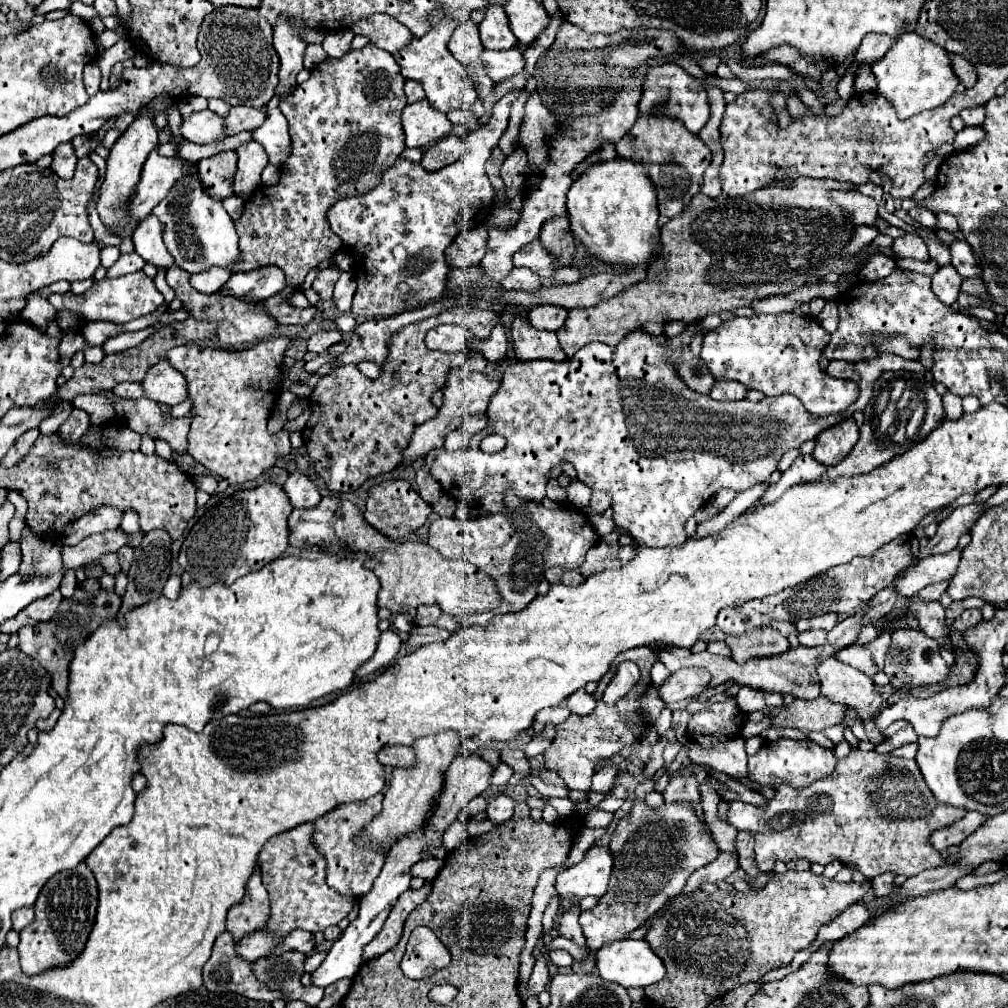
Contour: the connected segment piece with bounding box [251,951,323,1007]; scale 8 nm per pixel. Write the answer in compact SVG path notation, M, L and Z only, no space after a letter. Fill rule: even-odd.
M285 951L285 953L277 955L277 957L267 955L267 957L255 959L255 961L251 963L251 969L253 969L255 977L257 977L261 983L267 983L271 989L281 989L281 993L283 993L285 1001L301 999L301 1001L305 1001L307 1005L317 1007L317 1003L323 999L323 987L315 987L315 985L305 987L305 985L301 983L301 975L305 973L305 969L303 969L305 959L307 959L307 955L305 955L305 953L301 955L301 953L297 953L297 951Z

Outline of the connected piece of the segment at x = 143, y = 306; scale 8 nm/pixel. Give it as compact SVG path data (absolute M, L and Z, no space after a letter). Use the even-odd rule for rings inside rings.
M143 271L129 273L117 279L111 279L111 283L101 285L101 293L95 293L93 297L87 295L75 295L75 293L51 293L47 301L57 309L67 309L75 315L83 315L87 321L111 321L111 323L129 323L141 315L147 315L155 311L159 305L163 305L163 295L157 291L153 279L149 279Z

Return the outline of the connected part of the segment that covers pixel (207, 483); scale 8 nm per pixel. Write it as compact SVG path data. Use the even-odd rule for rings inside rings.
M194 476L193 483L195 486L207 492L208 494L213 494L218 487L218 480L213 476Z

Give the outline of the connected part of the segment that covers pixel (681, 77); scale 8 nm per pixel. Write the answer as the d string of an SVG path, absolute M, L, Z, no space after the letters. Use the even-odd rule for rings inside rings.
M665 63L665 65L647 69L643 97L639 101L639 111L641 113L663 113L669 117L677 117L685 123L685 127L691 133L699 133L701 127L709 119L709 103L707 103L707 93L701 87L701 79L689 75L685 69L681 69L673 63Z

